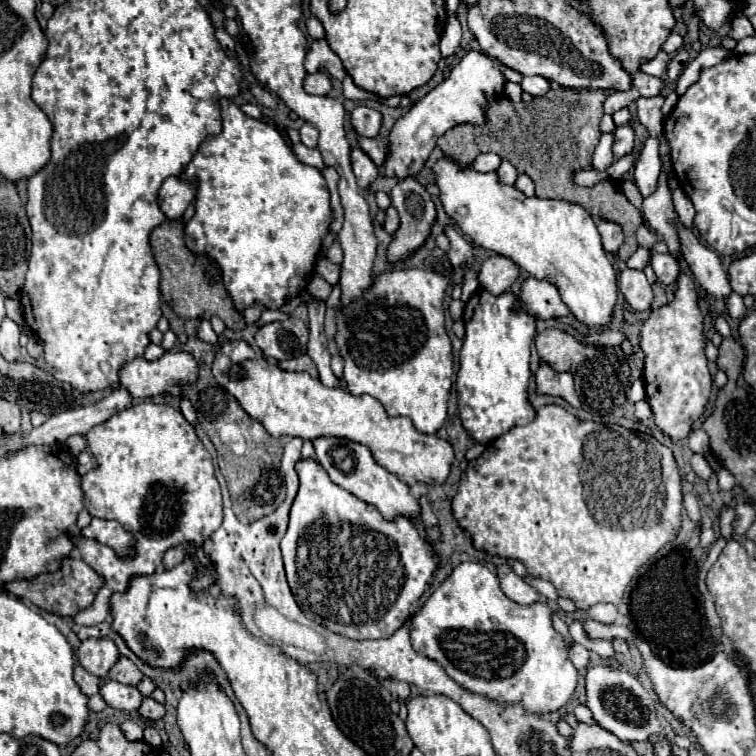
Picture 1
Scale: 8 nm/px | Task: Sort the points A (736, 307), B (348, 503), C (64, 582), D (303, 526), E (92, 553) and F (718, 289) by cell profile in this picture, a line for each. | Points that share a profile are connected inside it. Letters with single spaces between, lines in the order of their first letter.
A
B D
C
E
F

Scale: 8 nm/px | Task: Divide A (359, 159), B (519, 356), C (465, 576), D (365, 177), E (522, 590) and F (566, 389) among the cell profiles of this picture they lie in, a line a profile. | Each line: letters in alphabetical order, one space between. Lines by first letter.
A D
B
C
E
F

